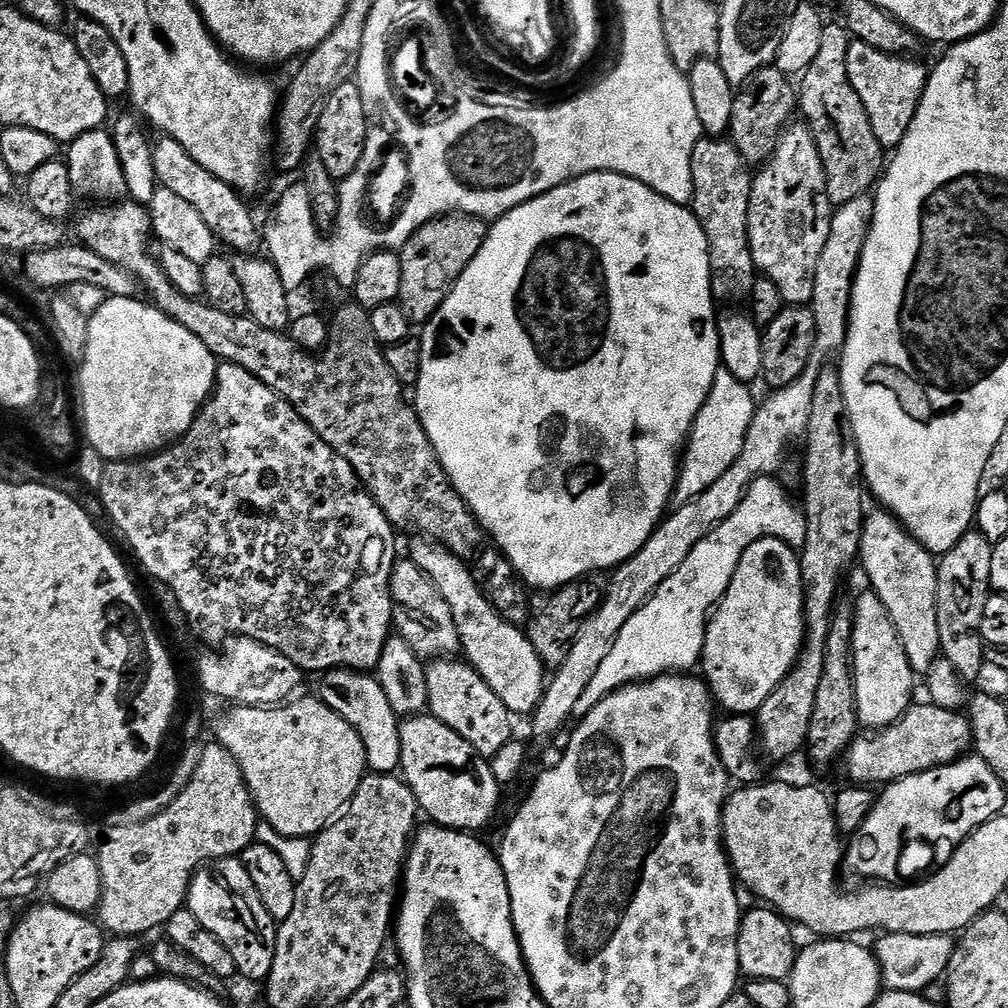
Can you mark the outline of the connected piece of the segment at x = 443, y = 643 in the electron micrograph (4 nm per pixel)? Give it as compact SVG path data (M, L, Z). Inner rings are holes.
M411 558L397 559L390 574L390 598L392 599L392 622L395 631L414 650L421 660L452 658L461 651L458 626L454 626L454 614L446 606L446 598L434 590L434 582L414 566Z

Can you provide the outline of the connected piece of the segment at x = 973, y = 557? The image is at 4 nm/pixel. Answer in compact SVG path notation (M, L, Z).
M970 530L962 537L958 543L953 546L951 550L943 553L939 557L936 573L938 574L938 634L940 635L940 655L943 659L950 662L950 666L954 666L954 670L958 670L958 674L962 677L965 682L973 682L980 676L980 671L986 668L985 663L985 649L986 645L982 634L979 632L982 626L982 613L986 610L986 602L988 597L992 592L992 583L990 582L990 558L992 557L992 549L994 547L993 541L990 541L984 537L984 535L979 530Z

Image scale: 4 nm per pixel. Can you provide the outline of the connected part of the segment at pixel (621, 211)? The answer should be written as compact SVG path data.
M591 172L585 176L578 176L575 180L567 180L562 186L510 210L489 227L486 242L482 242L482 250L478 250L478 254L474 254L470 266L466 266L462 278L458 278L454 290L446 298L446 302L442 302L440 309L429 318L427 324L423 325L424 336L419 337L422 346L422 370L418 382L414 385L414 392L416 392L414 407L446 470L452 488L458 490L460 497L468 504L468 509L476 515L480 527L490 537L491 543L503 552L504 557L514 566L517 576L529 589L555 590L564 584L572 584L575 580L587 577L589 574L596 574L592 572L600 572L603 568L615 570L619 564L625 564L631 556L638 554L638 550L642 550L642 546L646 546L648 539L656 533L656 527L660 525L660 521L664 519L673 503L677 477L680 474L681 457L685 445L689 441L692 426L714 386L717 372L722 368L720 339L716 329L717 319L718 304L712 299L712 287L710 286L708 239L700 223L696 221L696 215L693 214L691 207L670 202L670 198L650 190L650 186L646 186L634 178L623 176L617 172Z

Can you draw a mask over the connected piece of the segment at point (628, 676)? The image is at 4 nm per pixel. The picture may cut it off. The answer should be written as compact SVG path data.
M760 476L751 484L734 514L698 542L686 562L682 562L682 566L678 566L678 570L670 574L670 578L666 578L666 582L662 582L656 593L638 609L634 618L622 626L610 654L602 658L598 674L594 674L590 686L582 690L582 698L578 698L578 706L572 711L573 717L590 714L598 702L628 684L669 674L684 674L701 663L709 619L726 594L744 551L768 536L783 540L797 550L805 546L808 520L803 509L797 503L792 504L786 491L783 483L773 476Z

